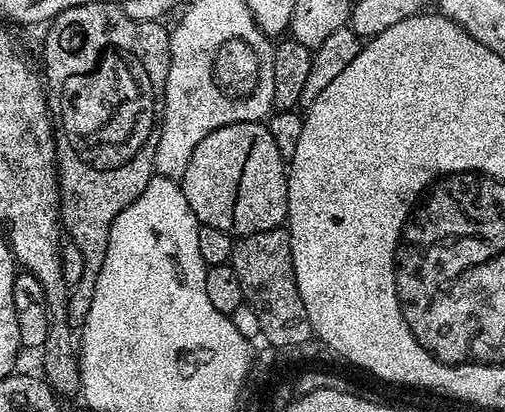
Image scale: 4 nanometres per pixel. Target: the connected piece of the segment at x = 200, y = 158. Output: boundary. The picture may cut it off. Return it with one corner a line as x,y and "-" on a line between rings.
238,122
217,128
217,132
209,132
209,136
193,148
193,156
189,156
189,164
185,164
181,185
185,200
189,200
189,208
200,224
221,228
221,232
232,236
246,236
278,230
286,223
288,173
285,159
281,152
277,152
277,144
267,125
263,122

